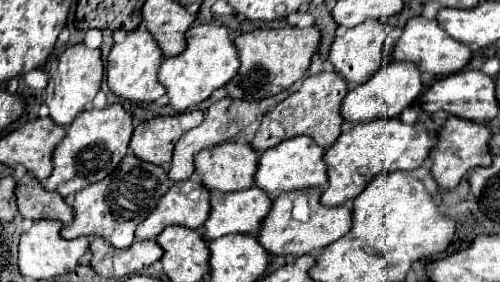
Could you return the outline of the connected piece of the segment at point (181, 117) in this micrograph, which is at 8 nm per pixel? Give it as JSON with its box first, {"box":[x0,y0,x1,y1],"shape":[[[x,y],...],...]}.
{"box":[130,110,204,166],"shape":[[[188,110],[174,116],[158,116],[146,122],[140,122],[134,128],[130,150],[136,158],[152,162],[156,166],[168,166],[172,160],[172,148],[180,136],[196,128],[204,120],[204,112]]]}

